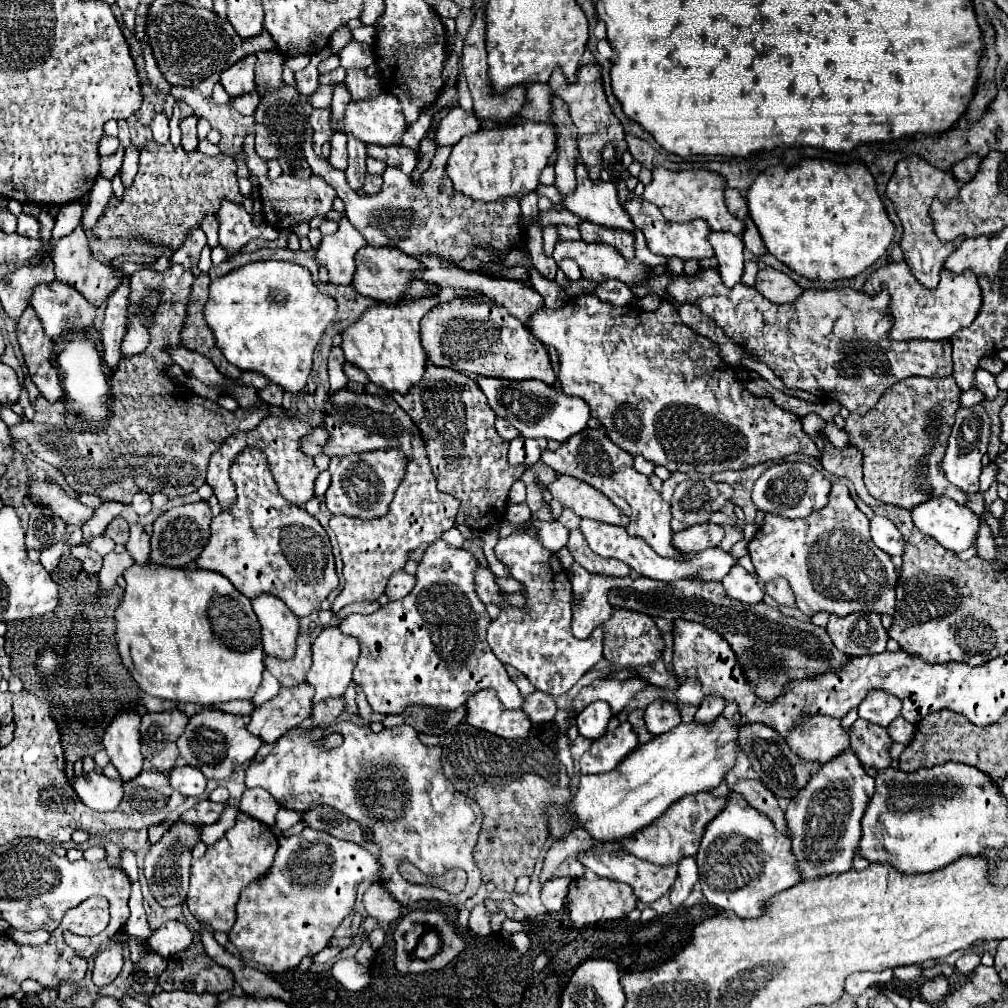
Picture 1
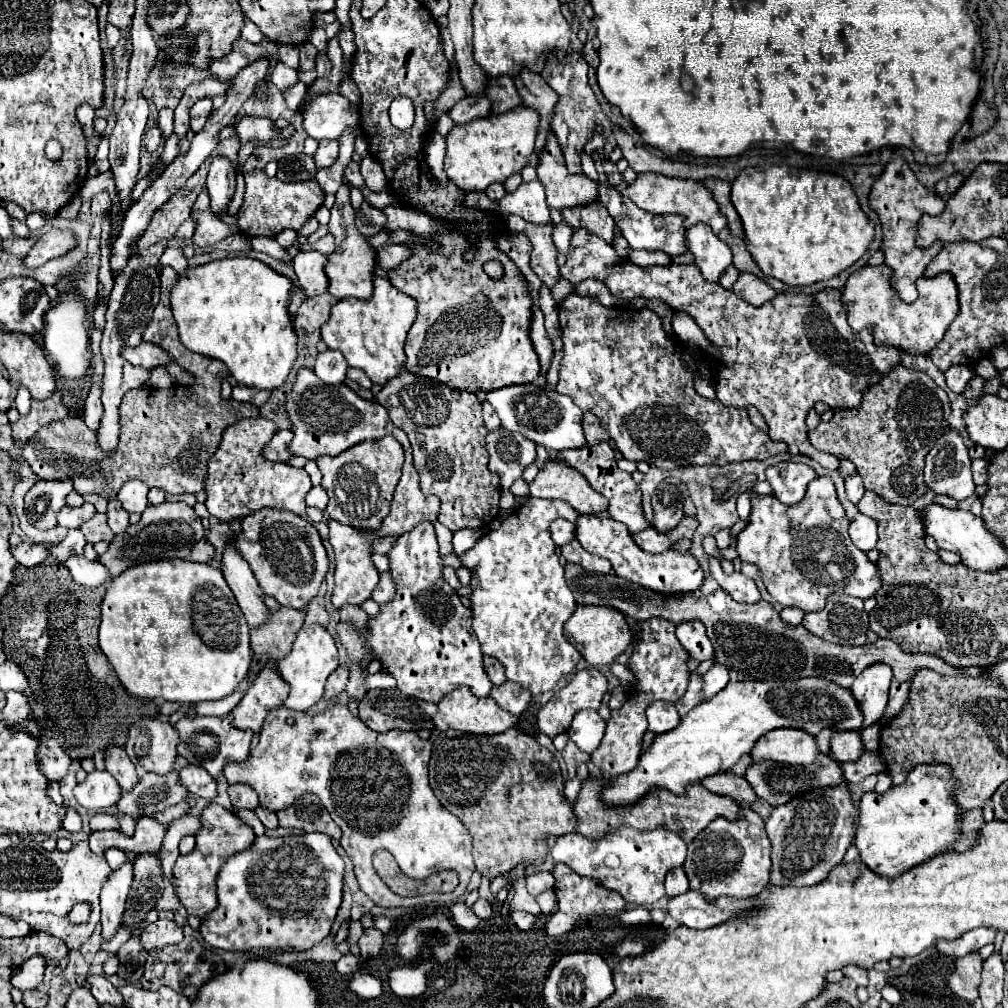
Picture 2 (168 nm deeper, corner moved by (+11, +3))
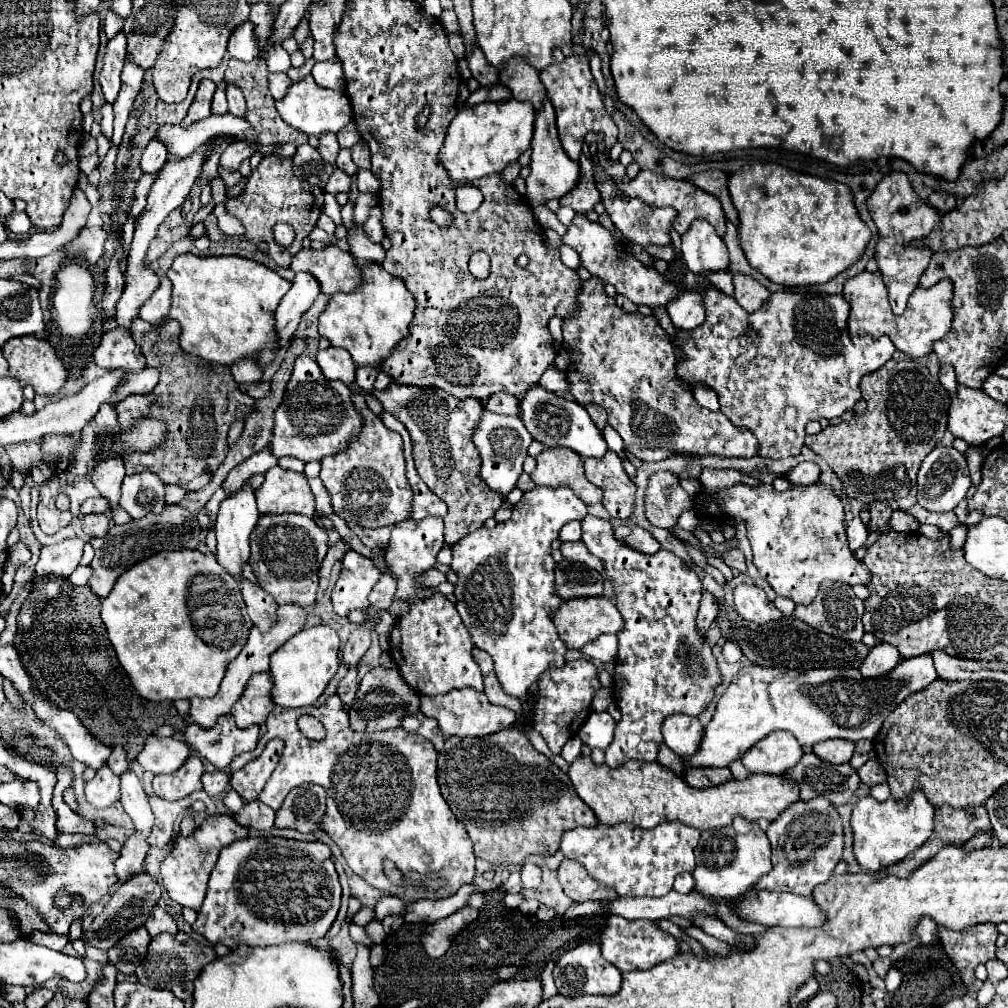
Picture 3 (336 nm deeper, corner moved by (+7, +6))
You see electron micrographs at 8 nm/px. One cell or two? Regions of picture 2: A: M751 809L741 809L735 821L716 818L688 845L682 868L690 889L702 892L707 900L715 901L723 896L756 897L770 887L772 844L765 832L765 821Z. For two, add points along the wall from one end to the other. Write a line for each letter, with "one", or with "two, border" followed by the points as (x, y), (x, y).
A: one

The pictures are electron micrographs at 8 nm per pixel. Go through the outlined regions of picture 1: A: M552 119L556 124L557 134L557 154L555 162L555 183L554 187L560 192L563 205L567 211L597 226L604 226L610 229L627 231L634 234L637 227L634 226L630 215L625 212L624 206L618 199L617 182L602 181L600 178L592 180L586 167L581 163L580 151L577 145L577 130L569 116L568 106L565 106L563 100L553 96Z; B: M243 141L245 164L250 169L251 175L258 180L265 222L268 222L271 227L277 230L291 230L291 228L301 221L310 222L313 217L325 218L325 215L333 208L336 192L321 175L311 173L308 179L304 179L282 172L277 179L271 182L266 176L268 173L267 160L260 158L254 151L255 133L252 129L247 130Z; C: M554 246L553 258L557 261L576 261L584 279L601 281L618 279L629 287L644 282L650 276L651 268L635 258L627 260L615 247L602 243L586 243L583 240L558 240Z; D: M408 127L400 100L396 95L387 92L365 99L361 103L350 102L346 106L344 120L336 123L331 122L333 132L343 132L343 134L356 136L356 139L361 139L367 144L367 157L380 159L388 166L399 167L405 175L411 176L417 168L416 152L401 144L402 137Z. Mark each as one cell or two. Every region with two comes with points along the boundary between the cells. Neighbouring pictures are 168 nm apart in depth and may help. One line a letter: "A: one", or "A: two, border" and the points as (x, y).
A: two, border (580, 162), (575, 165), (574, 170), (575, 189), (571, 194), (562, 199)
B: one
C: one
D: two, border (367, 144), (372, 143), (382, 146), (400, 144)

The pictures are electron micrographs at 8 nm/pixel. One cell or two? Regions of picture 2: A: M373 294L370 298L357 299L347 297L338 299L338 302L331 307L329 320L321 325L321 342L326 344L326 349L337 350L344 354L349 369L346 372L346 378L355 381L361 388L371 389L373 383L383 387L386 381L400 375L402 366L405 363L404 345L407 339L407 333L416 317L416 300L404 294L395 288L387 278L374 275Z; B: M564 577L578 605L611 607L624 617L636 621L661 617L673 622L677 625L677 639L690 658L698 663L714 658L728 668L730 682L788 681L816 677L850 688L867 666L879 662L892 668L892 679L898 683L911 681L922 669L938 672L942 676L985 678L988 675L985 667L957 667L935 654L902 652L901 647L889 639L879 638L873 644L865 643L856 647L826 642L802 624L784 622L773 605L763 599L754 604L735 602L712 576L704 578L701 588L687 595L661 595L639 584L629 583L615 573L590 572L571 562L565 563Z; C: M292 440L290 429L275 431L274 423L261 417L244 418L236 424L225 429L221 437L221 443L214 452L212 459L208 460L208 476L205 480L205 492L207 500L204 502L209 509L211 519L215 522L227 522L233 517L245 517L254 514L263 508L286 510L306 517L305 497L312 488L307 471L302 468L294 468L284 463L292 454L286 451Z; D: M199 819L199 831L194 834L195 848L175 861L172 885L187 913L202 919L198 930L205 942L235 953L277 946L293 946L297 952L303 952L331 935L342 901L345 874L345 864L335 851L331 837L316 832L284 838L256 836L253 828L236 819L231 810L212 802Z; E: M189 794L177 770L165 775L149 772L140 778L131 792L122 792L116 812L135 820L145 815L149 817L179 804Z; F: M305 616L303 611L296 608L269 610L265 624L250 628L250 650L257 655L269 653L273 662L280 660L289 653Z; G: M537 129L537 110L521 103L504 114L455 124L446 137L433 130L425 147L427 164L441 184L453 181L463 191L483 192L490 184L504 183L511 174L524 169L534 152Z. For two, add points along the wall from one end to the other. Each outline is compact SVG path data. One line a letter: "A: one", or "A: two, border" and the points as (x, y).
A: two, border (349, 367), (358, 367), (373, 382)
B: two, border (677, 625), (686, 619), (698, 619), (704, 625), (706, 636), (713, 648), (713, 657)
C: two, border (276, 431), (262, 447), (260, 453), (270, 461), (283, 462)
D: two, border (256, 836), (247, 847), (229, 855), (221, 864), (215, 879), (216, 904), (202, 919)
E: one
F: one
G: two, border (445, 137), (446, 149), (443, 168), (449, 181)

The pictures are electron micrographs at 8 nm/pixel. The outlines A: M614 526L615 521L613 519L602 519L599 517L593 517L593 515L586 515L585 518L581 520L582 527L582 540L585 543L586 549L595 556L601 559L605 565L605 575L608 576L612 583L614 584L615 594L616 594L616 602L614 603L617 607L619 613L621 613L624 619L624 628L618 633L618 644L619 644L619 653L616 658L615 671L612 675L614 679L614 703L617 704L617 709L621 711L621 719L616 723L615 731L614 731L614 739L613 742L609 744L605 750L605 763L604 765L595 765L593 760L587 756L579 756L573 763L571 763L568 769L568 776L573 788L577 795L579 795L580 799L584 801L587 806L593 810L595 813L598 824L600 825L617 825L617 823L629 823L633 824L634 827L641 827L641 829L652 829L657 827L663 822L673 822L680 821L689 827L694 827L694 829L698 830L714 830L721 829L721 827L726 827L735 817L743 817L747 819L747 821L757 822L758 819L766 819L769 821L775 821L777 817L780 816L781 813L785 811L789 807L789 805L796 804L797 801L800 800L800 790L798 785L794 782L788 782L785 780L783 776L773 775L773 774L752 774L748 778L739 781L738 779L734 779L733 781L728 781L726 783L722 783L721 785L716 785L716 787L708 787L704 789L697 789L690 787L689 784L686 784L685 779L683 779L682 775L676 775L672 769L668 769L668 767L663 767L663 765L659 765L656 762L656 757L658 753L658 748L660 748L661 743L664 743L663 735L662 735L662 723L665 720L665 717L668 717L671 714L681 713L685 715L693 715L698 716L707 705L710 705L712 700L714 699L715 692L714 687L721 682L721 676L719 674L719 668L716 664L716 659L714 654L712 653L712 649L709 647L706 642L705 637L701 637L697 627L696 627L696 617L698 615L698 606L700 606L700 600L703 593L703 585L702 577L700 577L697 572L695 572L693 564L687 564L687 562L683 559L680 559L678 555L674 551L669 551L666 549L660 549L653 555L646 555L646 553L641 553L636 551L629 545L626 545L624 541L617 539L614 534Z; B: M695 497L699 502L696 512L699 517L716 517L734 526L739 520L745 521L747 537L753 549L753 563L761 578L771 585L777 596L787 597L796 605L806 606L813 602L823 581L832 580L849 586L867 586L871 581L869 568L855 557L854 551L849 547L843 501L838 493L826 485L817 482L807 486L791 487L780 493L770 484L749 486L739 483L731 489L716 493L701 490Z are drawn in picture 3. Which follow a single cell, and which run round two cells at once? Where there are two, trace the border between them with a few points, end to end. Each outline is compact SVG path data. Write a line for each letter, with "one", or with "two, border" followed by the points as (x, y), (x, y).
A: two, border (655, 762), (630, 759), (615, 767), (604, 764)
B: one

